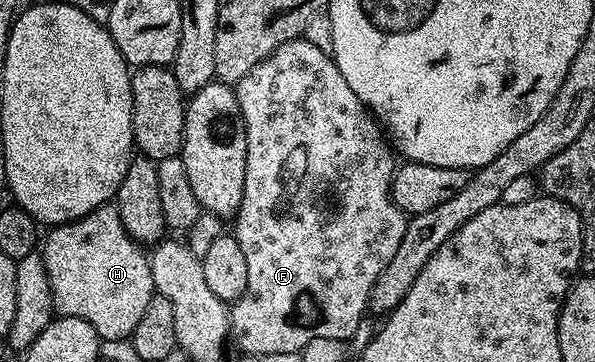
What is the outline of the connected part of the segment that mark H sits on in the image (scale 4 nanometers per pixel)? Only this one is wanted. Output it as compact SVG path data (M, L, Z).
M113 205L50 228L41 243L41 254L49 273L55 309L60 316L72 315L89 321L100 340L130 340L141 325L149 301L157 294L153 285L150 258L125 229Z

